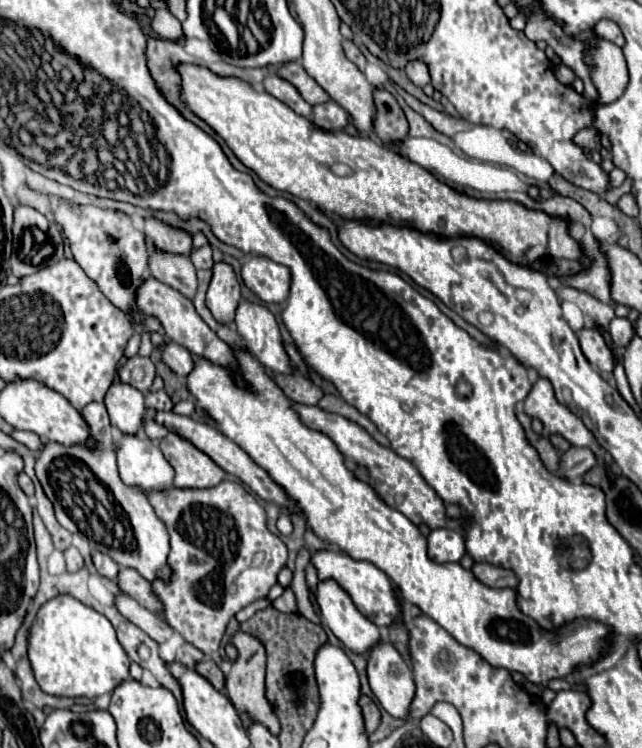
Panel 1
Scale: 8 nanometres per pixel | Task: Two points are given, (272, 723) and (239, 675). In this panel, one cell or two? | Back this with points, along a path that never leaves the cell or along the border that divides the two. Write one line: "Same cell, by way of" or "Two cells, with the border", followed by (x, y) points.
Same cell, by way of (247, 686)

